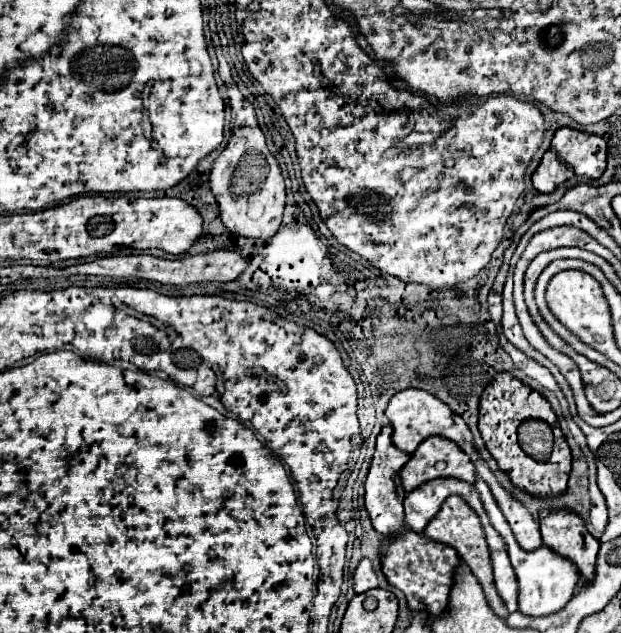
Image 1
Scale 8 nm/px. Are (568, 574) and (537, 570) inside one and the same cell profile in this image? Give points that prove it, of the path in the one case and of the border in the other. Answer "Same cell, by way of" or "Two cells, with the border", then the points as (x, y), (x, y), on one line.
Same cell, by way of (558, 570)

